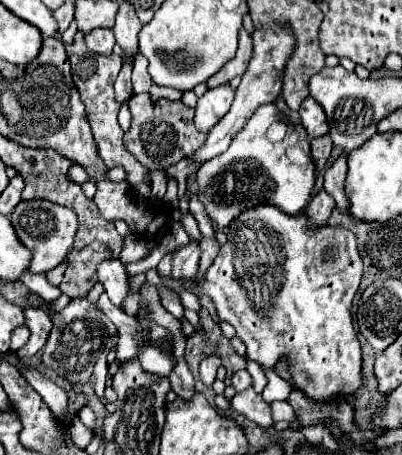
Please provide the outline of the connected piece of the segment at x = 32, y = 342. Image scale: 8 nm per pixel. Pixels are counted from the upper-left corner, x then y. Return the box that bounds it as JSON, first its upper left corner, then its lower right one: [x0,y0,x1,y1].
[17,307,51,357]

